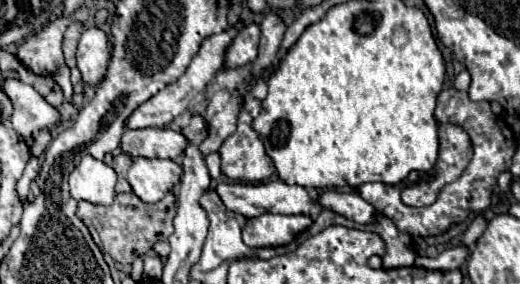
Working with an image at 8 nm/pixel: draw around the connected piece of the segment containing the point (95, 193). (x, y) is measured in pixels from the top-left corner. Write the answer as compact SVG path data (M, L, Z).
M85 155L69 175L71 197L77 201L83 199L89 203L111 205L115 197L115 183L117 173L113 171L113 167L91 155Z

